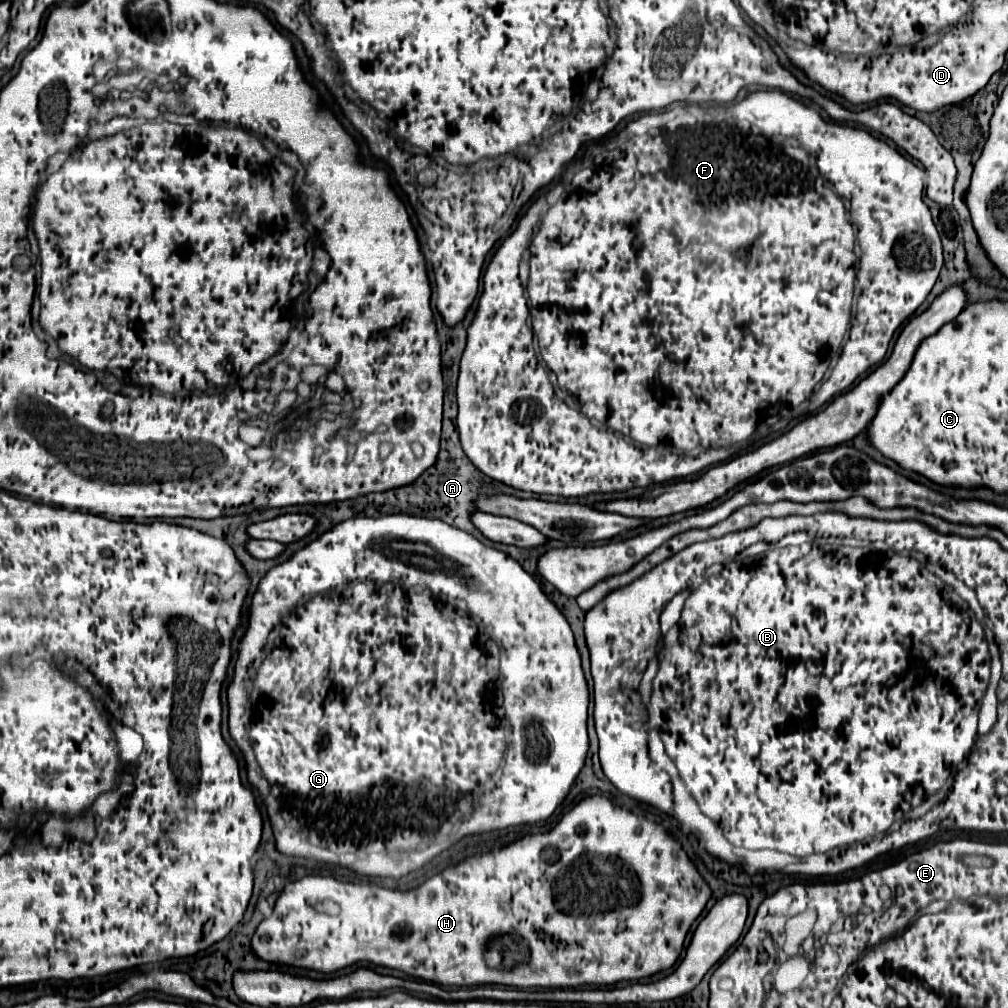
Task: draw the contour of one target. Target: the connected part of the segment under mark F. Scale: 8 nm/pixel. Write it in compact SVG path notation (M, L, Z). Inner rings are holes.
M779 89L749 93L744 100L734 106L700 108L692 104L692 106L674 106L666 112L644 114L638 120L628 122L626 128L614 136L614 146L594 156L590 166L578 170L572 178L562 176L558 182L558 190L560 190L560 198L556 200L554 206L546 210L542 220L540 220L540 214L542 214L542 198L540 198L540 202L534 202L530 206L530 210L520 218L516 230L494 252L486 268L486 274L484 274L484 290L478 300L476 316L468 328L466 348L460 360L458 390L456 390L458 432L460 432L460 444L462 444L464 454L488 478L502 482L506 486L512 486L516 490L532 492L532 494L582 498L588 494L626 492L630 488L648 488L652 484L682 480L718 462L728 460L730 452L726 448L748 440L756 432L760 422L766 422L770 428L774 428L774 432L784 430L792 418L800 416L800 410L798 410L800 404L809 400L809 411L815 412L828 403L830 398L844 392L868 368L876 366L886 356L886 350L890 346L894 332L926 300L944 264L940 234L932 222L932 214L928 206L922 202L924 170L918 168L912 160L904 158L896 148L888 146L884 140L874 138L868 130L824 120L818 110L802 104L798 99ZM838 194L850 200L850 214L857 228L857 234L859 234L858 239L862 242L862 257L859 260L856 276L854 276L856 256L852 252L854 232L850 226L850 218L846 218L846 208ZM528 246L530 246L530 274L528 274L526 292L528 292L528 302L530 302L532 330L528 326L524 290L518 280L518 264ZM854 286L856 290L860 290L856 324L850 328L848 342L842 346L842 356L838 358L830 378L822 384L822 392L814 392L816 384L822 380L822 376L830 368L830 356L840 350L842 338L846 334L846 326L850 324ZM532 332L534 336L538 336L538 344L542 346L548 344L548 352L540 352L540 356L544 358L550 370L552 368L578 370L580 382L578 382L576 392L570 392L570 388L559 388L566 396L573 398L577 404L576 409L568 408L554 396L550 372L548 368L540 366L534 354ZM593 418L601 425L605 425L608 430L604 431L592 425L591 419ZM700 446L702 446L702 454L692 456L692 450Z

